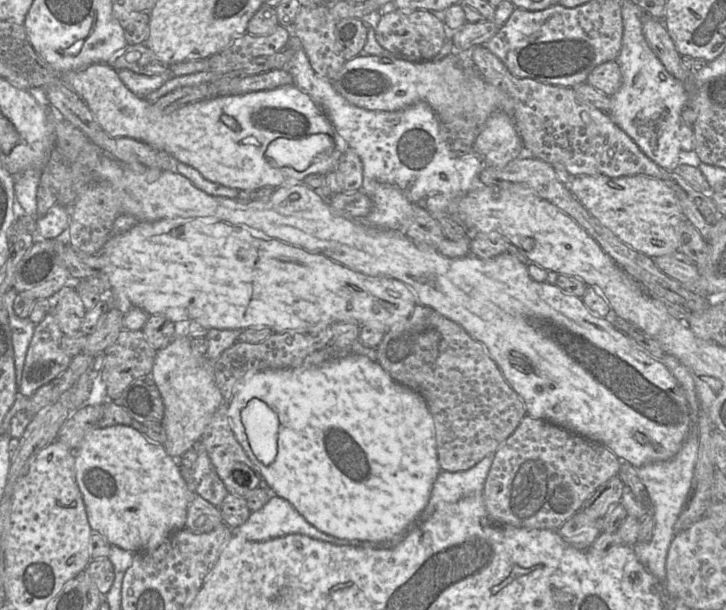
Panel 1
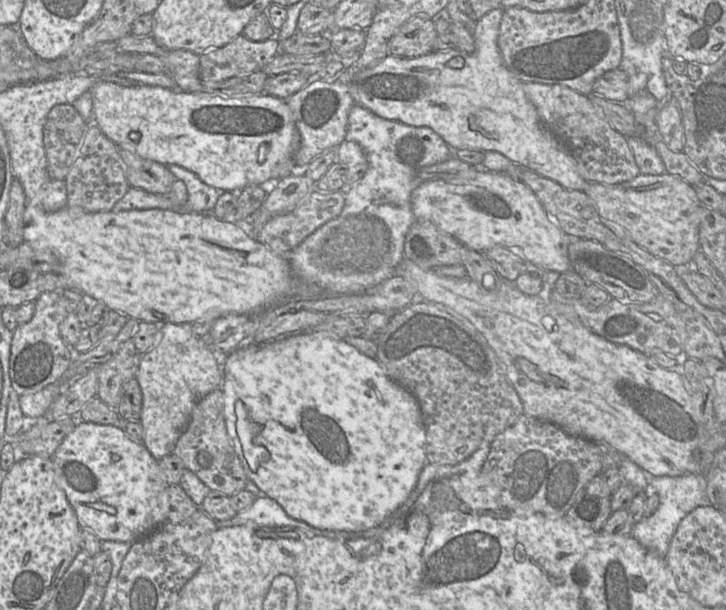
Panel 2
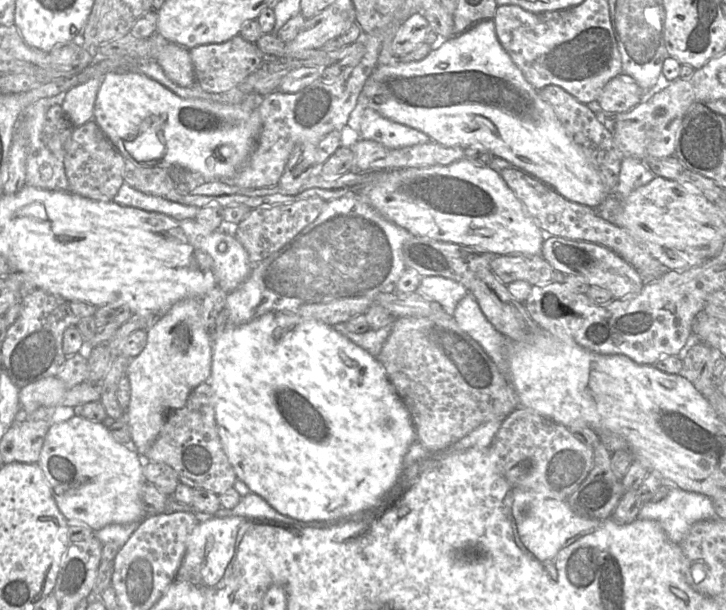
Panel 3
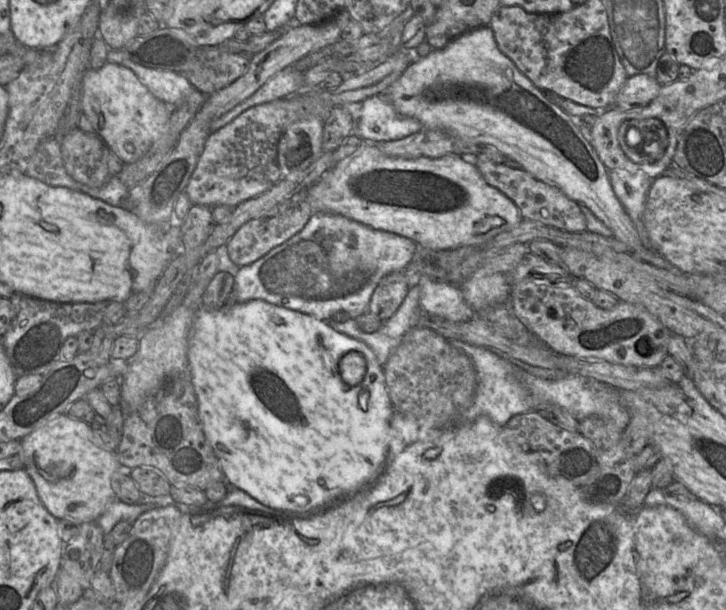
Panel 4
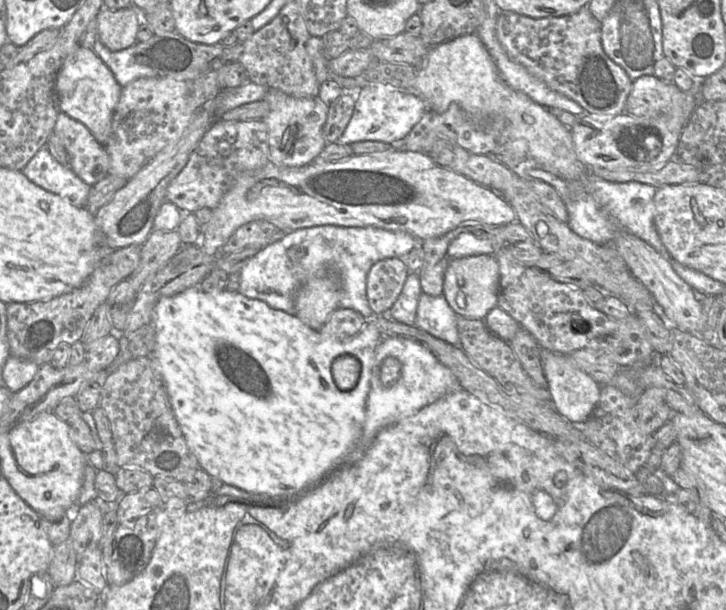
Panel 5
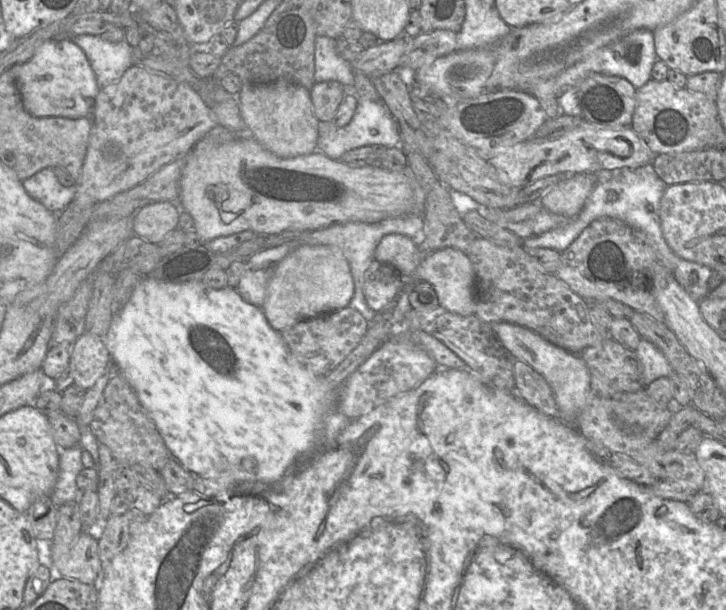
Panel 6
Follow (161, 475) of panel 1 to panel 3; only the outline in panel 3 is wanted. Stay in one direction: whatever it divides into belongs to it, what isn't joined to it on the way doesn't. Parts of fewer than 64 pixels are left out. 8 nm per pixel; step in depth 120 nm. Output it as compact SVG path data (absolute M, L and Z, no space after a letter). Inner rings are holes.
M74 416L49 428L37 463L44 472L56 504L70 523L84 524L97 531L109 524L130 524L144 518L141 490L145 482L144 461L131 445L114 440L102 423Z

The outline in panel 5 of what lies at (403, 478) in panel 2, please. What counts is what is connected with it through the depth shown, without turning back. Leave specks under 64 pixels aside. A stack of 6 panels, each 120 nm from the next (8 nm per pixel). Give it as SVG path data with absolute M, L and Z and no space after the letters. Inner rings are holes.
M194 286L174 296L159 299L153 309L150 324L154 328L154 347L150 356L158 364L158 371L164 382L175 418L201 469L206 471L214 482L234 486L250 494L253 500L262 504L272 501L283 501L287 504L352 459L360 450L363 443L367 398L375 365L375 351L382 337L379 330L373 326L376 325L376 318L354 337L336 340L323 337L318 330L303 323L294 313L272 308L262 300L246 297L239 291L231 292L226 289L207 292L199 286ZM342 355L356 357L362 366L360 379L355 388L350 391L339 389L332 376L332 363Z

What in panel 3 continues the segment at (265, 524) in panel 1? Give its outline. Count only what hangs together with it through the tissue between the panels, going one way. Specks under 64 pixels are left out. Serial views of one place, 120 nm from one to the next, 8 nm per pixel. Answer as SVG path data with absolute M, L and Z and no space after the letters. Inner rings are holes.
M250 493L241 498L239 504L232 509L221 509L220 512L239 512L238 517L247 517L257 520L288 523L293 525L320 525L331 523L302 522L286 517L277 512L266 500L257 494Z

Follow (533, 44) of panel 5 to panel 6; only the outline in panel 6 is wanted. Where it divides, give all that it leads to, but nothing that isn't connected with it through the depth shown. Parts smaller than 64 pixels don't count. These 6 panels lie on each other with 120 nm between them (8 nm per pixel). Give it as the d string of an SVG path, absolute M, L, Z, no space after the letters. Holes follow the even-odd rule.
M590 73L580 82L577 89L582 117L595 125L613 130L631 126L636 105L636 90L625 78Z

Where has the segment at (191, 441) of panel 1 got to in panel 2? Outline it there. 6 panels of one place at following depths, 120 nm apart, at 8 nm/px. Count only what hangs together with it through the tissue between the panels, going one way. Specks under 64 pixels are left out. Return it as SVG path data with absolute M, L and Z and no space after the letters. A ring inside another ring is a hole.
M159 323L156 345L142 355L136 374L142 391L140 423L142 443L158 461L173 453L187 427L197 402L210 392L220 389L223 382L224 359L216 357L195 335L190 323Z

